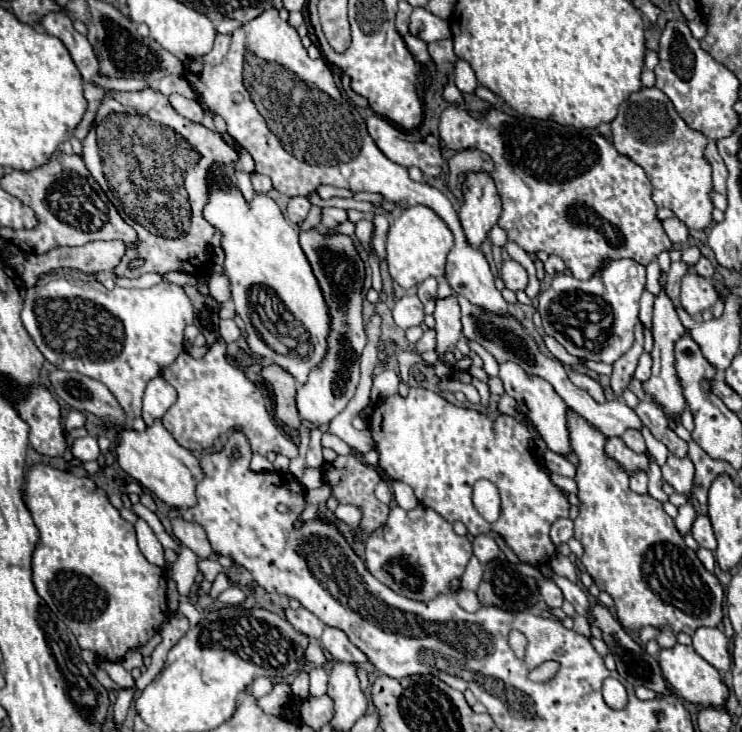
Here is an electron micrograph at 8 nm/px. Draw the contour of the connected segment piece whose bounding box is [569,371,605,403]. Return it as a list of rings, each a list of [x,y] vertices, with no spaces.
[[[571,371],[569,373],[569,379],[577,385],[577,387],[581,387],[581,389],[585,389],[597,403],[603,403],[605,401],[605,393],[603,393],[603,387],[593,379],[593,377],[589,377],[589,375],[585,375],[585,373],[577,373],[577,371]]]

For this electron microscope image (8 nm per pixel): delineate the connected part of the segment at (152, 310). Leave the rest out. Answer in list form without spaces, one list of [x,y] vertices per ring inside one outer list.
[[[47,273],[45,277],[39,277],[35,287],[27,289],[27,297],[23,301],[23,311],[21,311],[23,327],[35,341],[37,349],[45,355],[45,359],[59,369],[79,371],[83,375],[89,375],[91,379],[99,379],[101,383],[105,383],[119,401],[119,405],[123,407],[127,423],[131,423],[135,417],[141,415],[141,397],[147,381],[157,377],[163,365],[171,365],[171,361],[175,361],[175,357],[183,353],[185,349],[183,331],[187,325],[193,323],[193,319],[195,317],[191,301],[179,285],[159,283],[149,289],[115,287],[113,291],[107,291],[97,281],[85,283],[67,273]]]

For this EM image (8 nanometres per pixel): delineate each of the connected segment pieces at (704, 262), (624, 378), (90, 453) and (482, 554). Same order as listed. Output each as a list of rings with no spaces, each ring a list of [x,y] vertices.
[[[701,257],[697,263],[695,263],[695,267],[693,267],[693,271],[697,273],[697,275],[701,275],[701,277],[705,277],[707,281],[711,281],[711,275],[713,275],[713,271],[715,271],[715,267],[713,267],[713,263],[707,259],[707,257]]]
[[[641,323],[635,327],[635,343],[631,345],[631,349],[619,357],[619,361],[613,363],[613,373],[611,373],[611,389],[615,393],[617,399],[621,399],[623,391],[629,385],[629,379],[637,367],[637,359],[643,353],[643,329]]]
[[[81,437],[73,443],[73,455],[81,461],[95,461],[99,457],[99,447],[95,437]]]
[[[477,535],[477,537],[473,539],[473,553],[475,553],[477,559],[485,565],[487,561],[493,561],[493,559],[499,555],[499,547],[497,547],[497,543],[495,543],[491,537],[487,537],[487,535]]]

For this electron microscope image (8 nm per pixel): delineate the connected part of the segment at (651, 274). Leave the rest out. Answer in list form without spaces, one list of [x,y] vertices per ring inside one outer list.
[[[651,261],[651,265],[647,265],[647,289],[657,295],[659,293],[659,263],[657,261]]]

